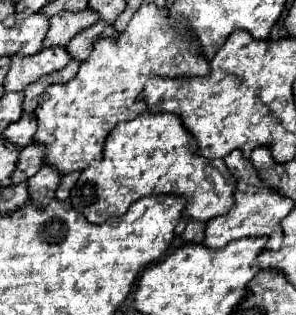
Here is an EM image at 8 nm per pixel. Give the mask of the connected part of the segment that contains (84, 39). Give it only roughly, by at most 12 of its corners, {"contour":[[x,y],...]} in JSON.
{"contour":[[98,21],[86,27],[66,45],[72,57],[84,61],[92,43],[112,37],[110,23]]}

